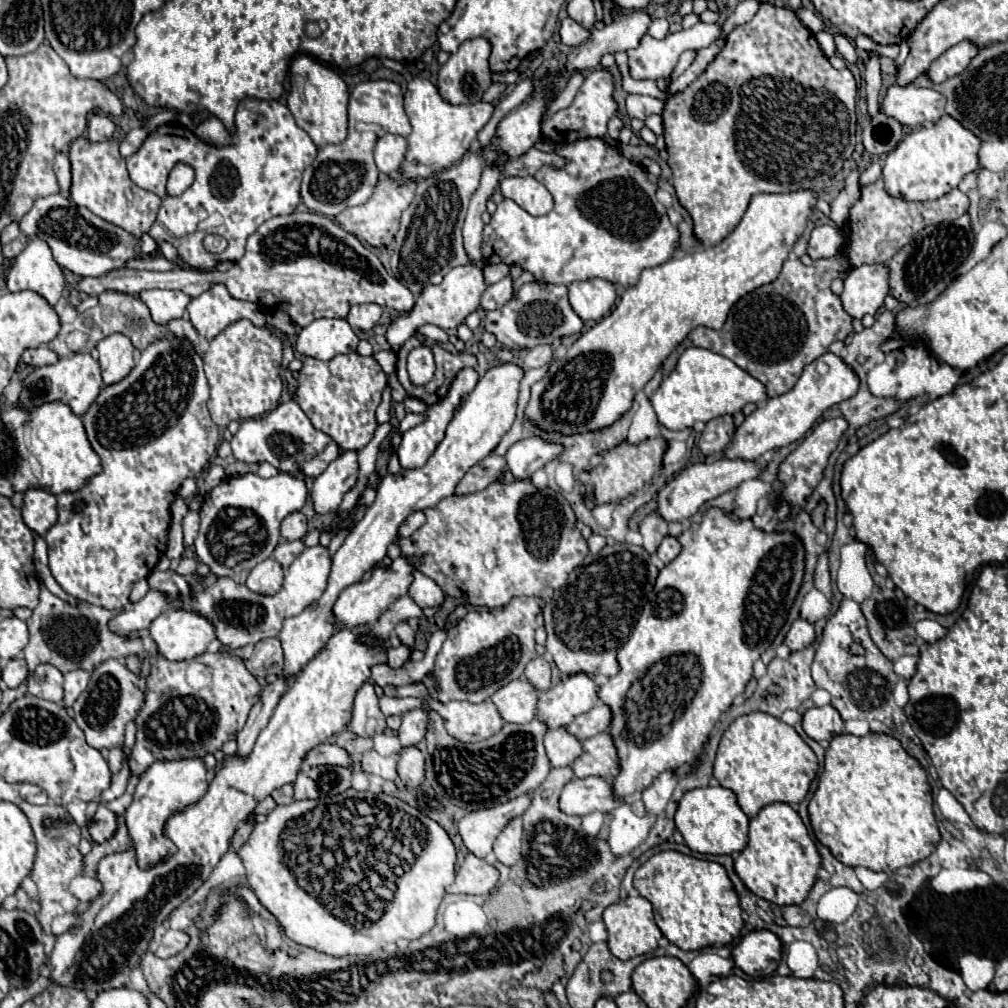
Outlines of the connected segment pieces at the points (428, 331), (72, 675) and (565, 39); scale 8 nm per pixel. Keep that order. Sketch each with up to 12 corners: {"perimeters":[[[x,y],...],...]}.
{"perimeters":[[[424,325],[417,330],[437,343],[445,343],[449,335],[434,325]],[[70,671],[64,677],[64,701],[72,707],[86,689],[90,675]],[[566,17],[560,23],[564,45],[576,47],[590,37],[574,19]]]}

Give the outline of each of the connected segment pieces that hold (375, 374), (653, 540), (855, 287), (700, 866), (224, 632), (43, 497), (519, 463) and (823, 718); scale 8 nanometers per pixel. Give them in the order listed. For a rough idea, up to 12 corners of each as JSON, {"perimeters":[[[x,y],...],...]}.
{"perimeters":[[[302,357],[294,401],[342,451],[370,443],[374,357]],[[656,513],[640,523],[644,549],[654,555],[668,535],[668,523]],[[884,263],[854,267],[840,295],[854,319],[874,315],[888,295]],[[660,851],[634,887],[684,951],[728,945],[744,925],[720,863]],[[306,547],[276,595],[154,569],[152,591],[216,629],[226,649],[278,637],[326,587],[328,549]],[[26,491],[22,519],[44,537],[56,523],[56,497]],[[526,437],[508,449],[508,469],[530,479],[560,445]],[[832,705],[812,707],[802,727],[814,741],[844,733]]]}

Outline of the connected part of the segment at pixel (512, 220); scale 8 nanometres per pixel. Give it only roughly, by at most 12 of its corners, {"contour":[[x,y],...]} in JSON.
{"contour":[[602,139],[534,175],[554,209],[504,199],[486,263],[544,283],[632,287],[680,231],[642,165]]}

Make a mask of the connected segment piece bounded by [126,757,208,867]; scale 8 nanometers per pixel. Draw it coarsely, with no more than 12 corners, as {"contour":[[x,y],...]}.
{"contour":[[202,759],[156,761],[126,825],[140,867],[176,851],[164,819],[208,791]]}

